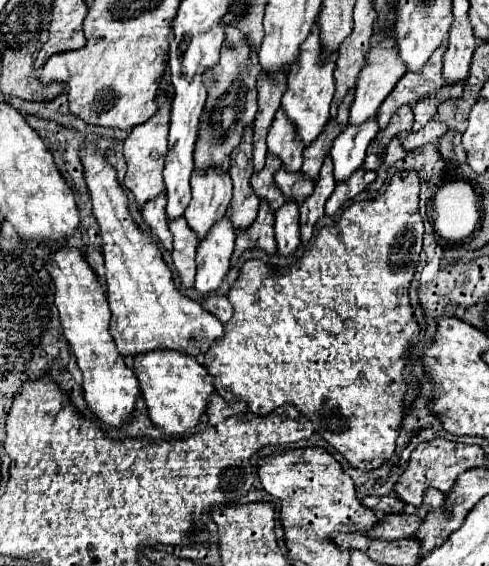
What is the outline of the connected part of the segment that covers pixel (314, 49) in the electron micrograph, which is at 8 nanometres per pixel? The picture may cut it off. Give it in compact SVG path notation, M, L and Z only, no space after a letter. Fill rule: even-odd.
M315 22L311 34L299 48L299 58L293 62L293 68L289 68L287 72L287 92L283 94L283 102L281 102L289 120L295 124L297 136L303 140L303 144L311 144L321 134L321 130L329 120L329 108L335 94L335 80L333 80L335 62L337 62L337 54L329 56L329 60L321 58L319 24Z

